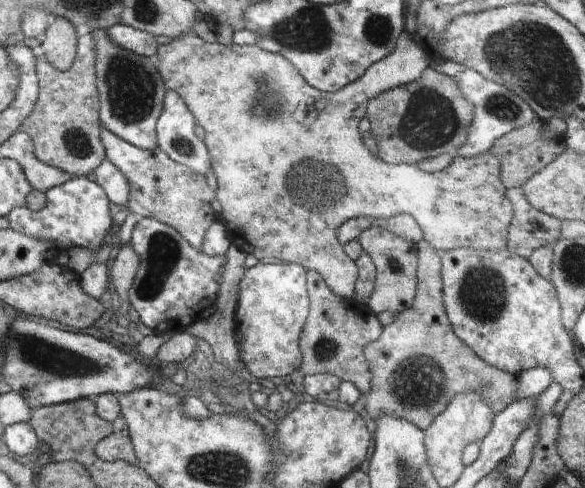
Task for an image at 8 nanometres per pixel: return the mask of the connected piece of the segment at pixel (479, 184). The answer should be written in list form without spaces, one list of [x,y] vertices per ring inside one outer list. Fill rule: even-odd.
[[[403,31],[401,33],[392,52],[389,52],[383,59],[380,59],[373,65],[370,65],[367,71],[353,83],[347,84],[344,88],[341,88],[333,94],[320,92],[314,87],[311,87],[288,59],[285,59],[285,57],[279,54],[265,51],[255,44],[238,45],[232,43],[230,45],[222,45],[218,42],[208,43],[197,35],[185,34],[184,36],[172,39],[170,43],[159,44],[155,57],[158,61],[157,69],[159,70],[159,75],[163,78],[166,89],[176,91],[183,98],[189,111],[195,118],[197,127],[201,126],[205,130],[203,142],[208,149],[210,165],[217,178],[217,188],[214,190],[214,193],[217,201],[221,204],[221,212],[218,218],[228,227],[230,243],[235,244],[247,255],[254,255],[258,260],[263,257],[277,257],[277,259],[283,259],[283,262],[293,262],[294,264],[302,265],[306,270],[316,271],[325,280],[325,283],[335,295],[349,300],[354,297],[354,285],[356,284],[358,271],[355,263],[344,253],[344,245],[340,244],[340,241],[336,238],[336,231],[340,225],[343,225],[343,223],[350,219],[361,216],[369,219],[387,219],[400,213],[406,213],[417,220],[423,232],[423,240],[441,253],[463,247],[493,251],[502,250],[503,248],[506,249],[508,227],[514,211],[512,203],[506,196],[506,187],[500,176],[499,156],[494,156],[489,152],[483,152],[474,156],[459,156],[455,154],[445,169],[429,173],[419,169],[419,167],[416,168],[413,164],[388,164],[381,158],[374,156],[364,144],[358,125],[359,121],[366,115],[366,107],[369,101],[377,97],[380,93],[419,79],[423,71],[430,67],[430,57],[416,44],[416,41],[410,36],[409,32]],[[249,117],[261,117],[261,119],[265,117],[265,121],[269,121],[265,125],[265,129],[261,127],[261,133],[259,133],[259,141],[265,143],[265,145],[255,145],[255,143],[249,145]]]

